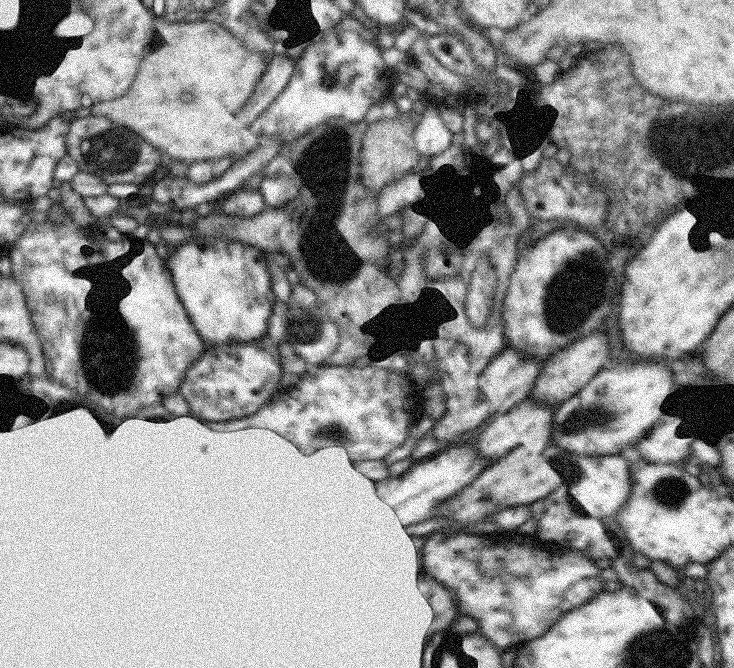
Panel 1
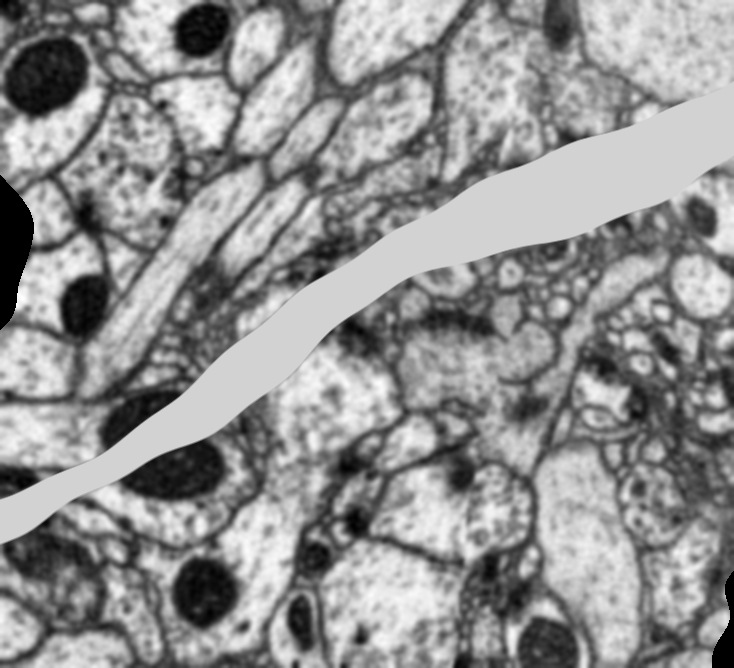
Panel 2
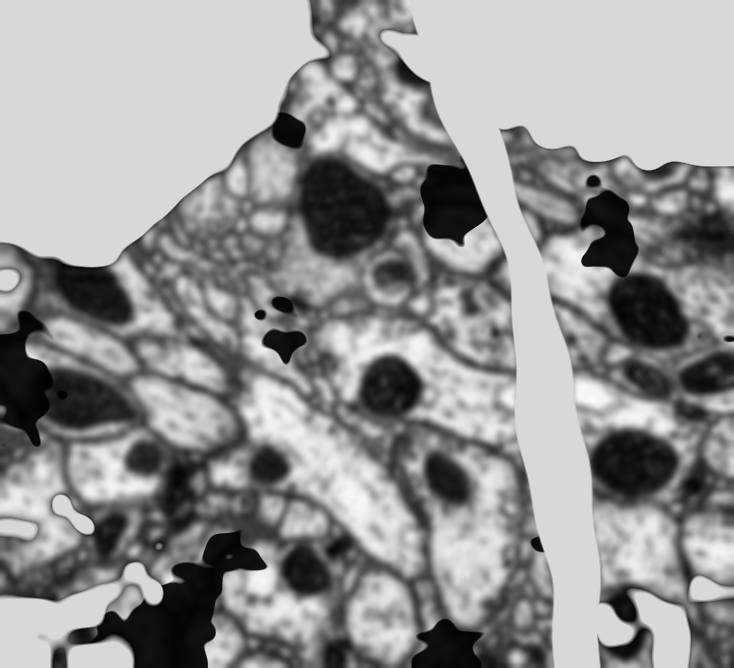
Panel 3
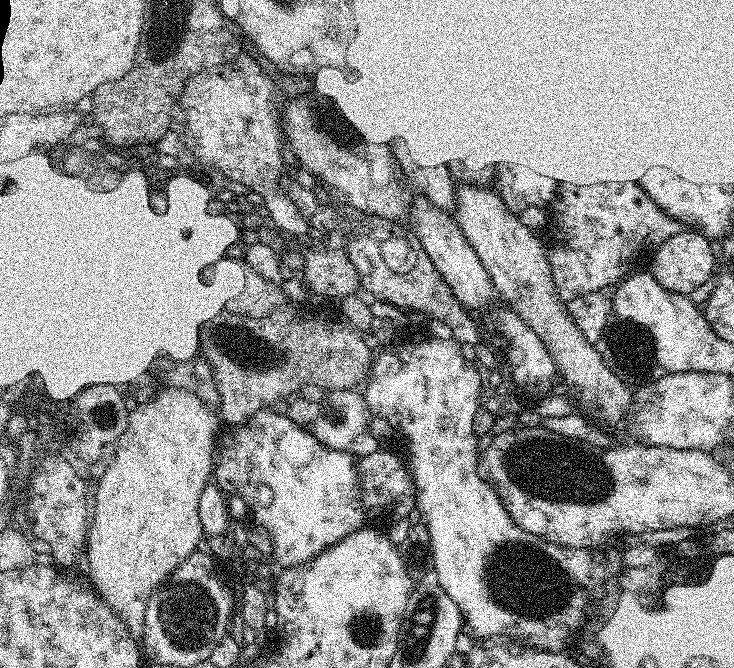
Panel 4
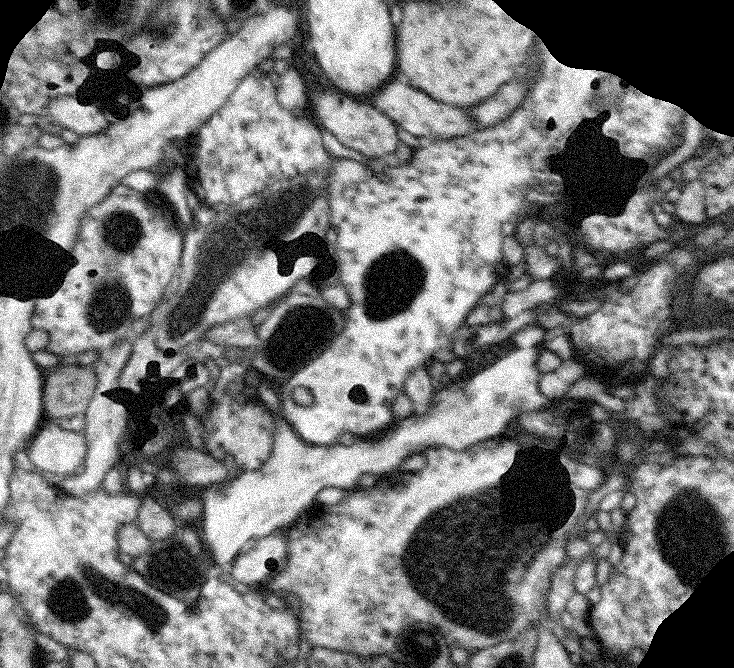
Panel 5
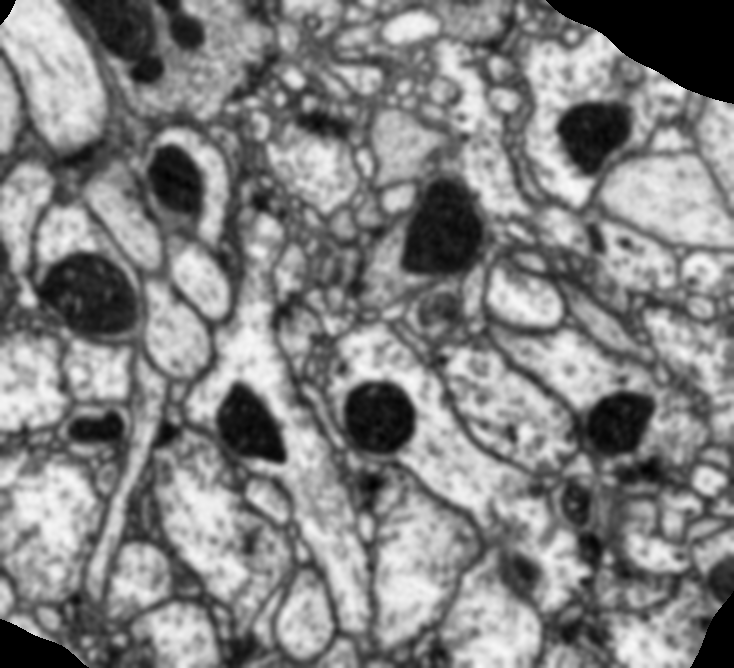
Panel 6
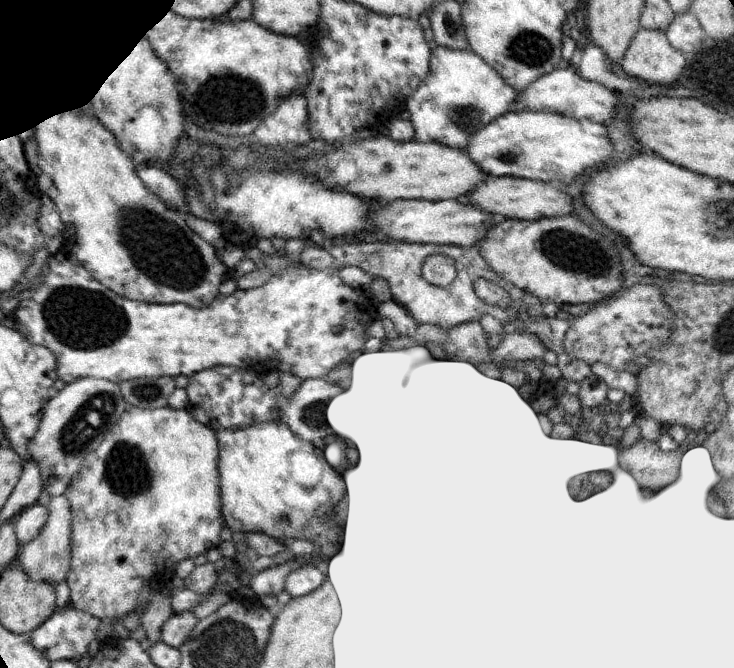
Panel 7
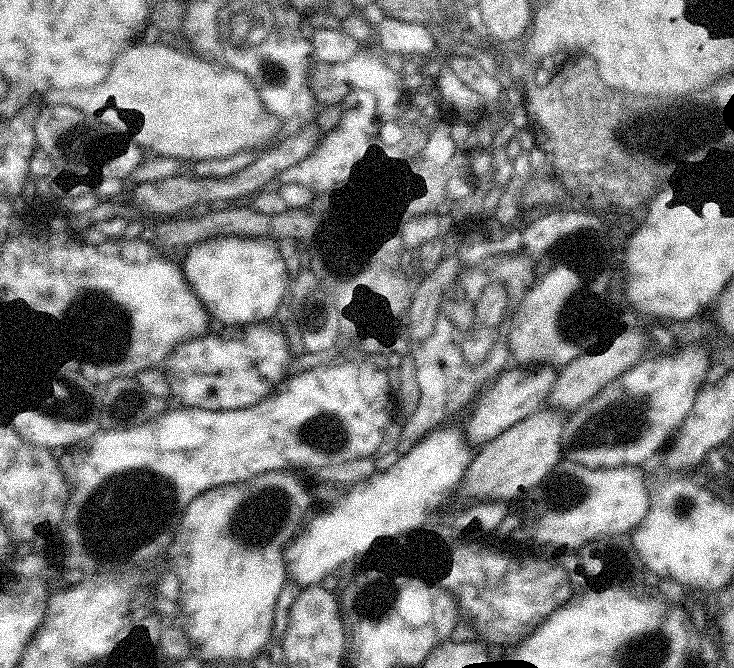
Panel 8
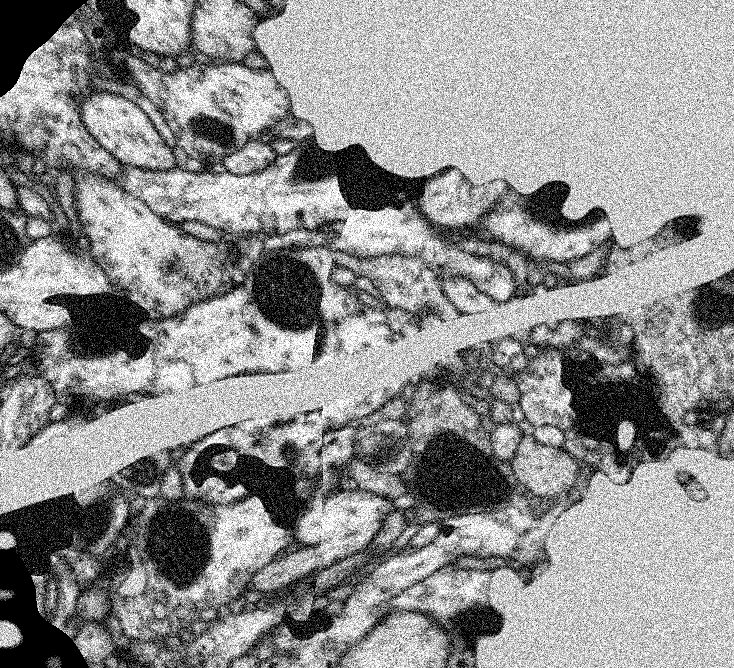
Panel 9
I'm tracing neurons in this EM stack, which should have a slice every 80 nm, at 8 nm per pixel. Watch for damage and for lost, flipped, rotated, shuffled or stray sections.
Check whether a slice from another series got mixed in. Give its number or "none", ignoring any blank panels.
5

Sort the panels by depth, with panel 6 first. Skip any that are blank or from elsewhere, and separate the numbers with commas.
6, 9, 3, 8, 1, 7, 4, 2

